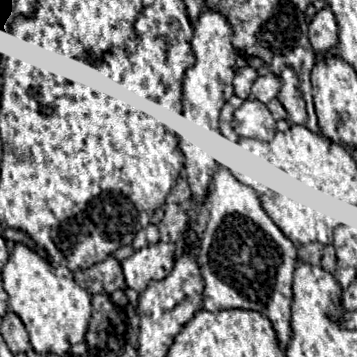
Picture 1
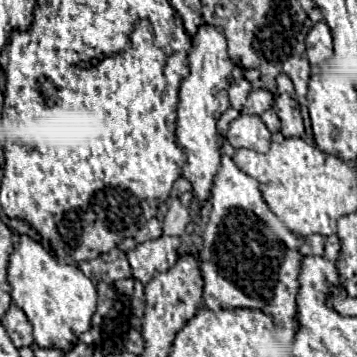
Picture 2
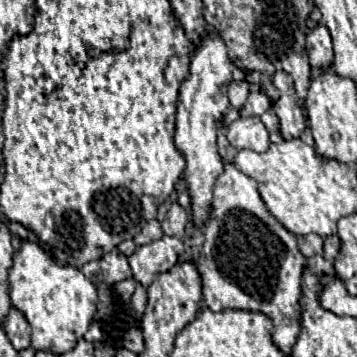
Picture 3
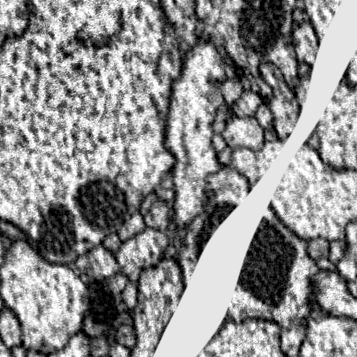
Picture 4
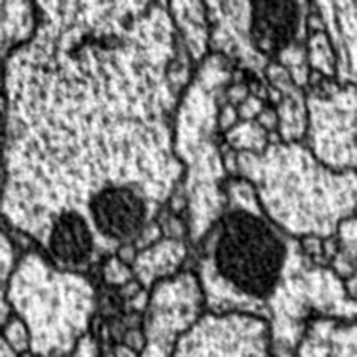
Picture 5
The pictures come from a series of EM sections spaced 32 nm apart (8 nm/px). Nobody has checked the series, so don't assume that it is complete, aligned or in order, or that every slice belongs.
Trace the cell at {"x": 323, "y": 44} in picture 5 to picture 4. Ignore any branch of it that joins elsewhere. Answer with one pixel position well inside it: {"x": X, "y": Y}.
{"x": 305, "y": 42}

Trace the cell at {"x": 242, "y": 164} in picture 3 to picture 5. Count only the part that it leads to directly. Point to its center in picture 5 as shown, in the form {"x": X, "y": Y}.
{"x": 298, "y": 192}

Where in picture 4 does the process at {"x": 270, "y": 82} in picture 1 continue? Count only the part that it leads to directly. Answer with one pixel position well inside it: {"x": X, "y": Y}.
{"x": 249, "y": 101}

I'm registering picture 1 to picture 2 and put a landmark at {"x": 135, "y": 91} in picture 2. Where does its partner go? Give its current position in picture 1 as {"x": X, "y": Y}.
{"x": 138, "y": 84}

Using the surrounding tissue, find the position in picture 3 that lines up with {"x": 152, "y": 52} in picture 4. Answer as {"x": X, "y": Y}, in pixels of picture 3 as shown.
{"x": 161, "y": 57}

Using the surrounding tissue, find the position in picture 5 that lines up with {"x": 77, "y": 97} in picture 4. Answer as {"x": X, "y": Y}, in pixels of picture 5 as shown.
{"x": 87, "y": 102}

